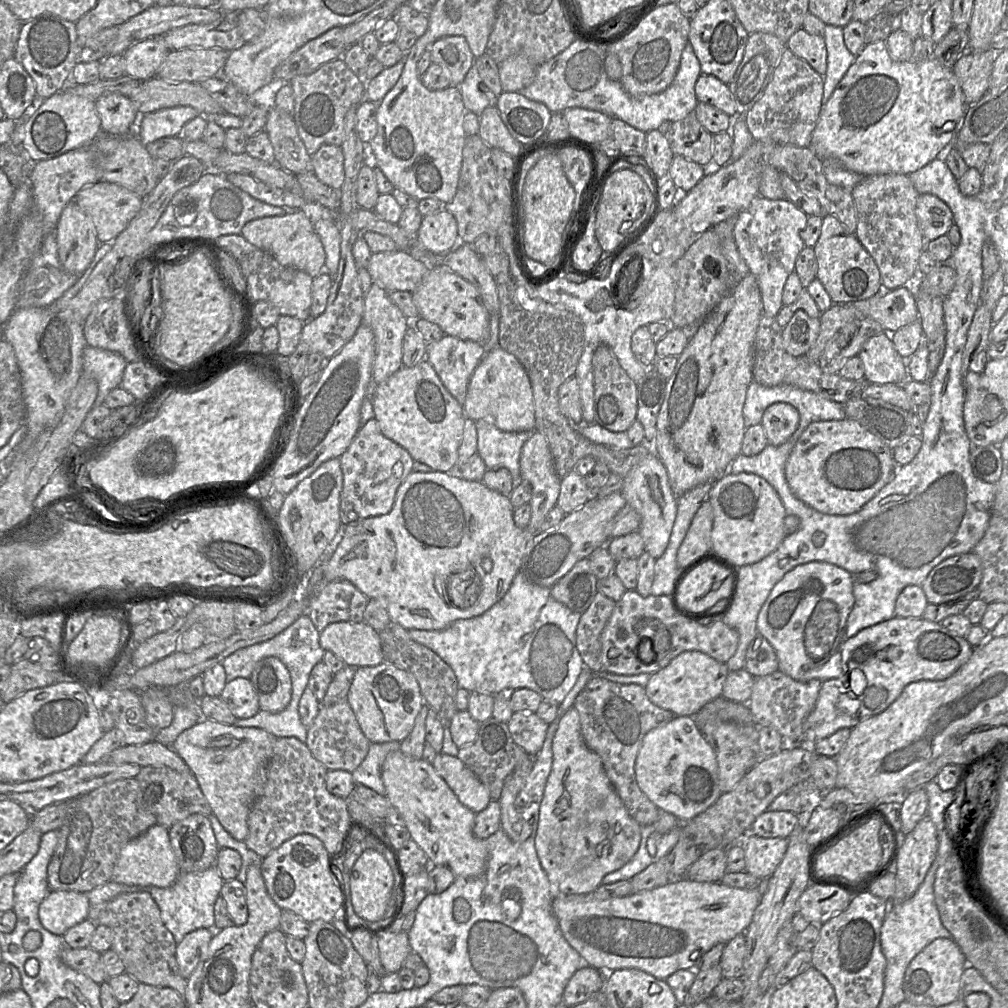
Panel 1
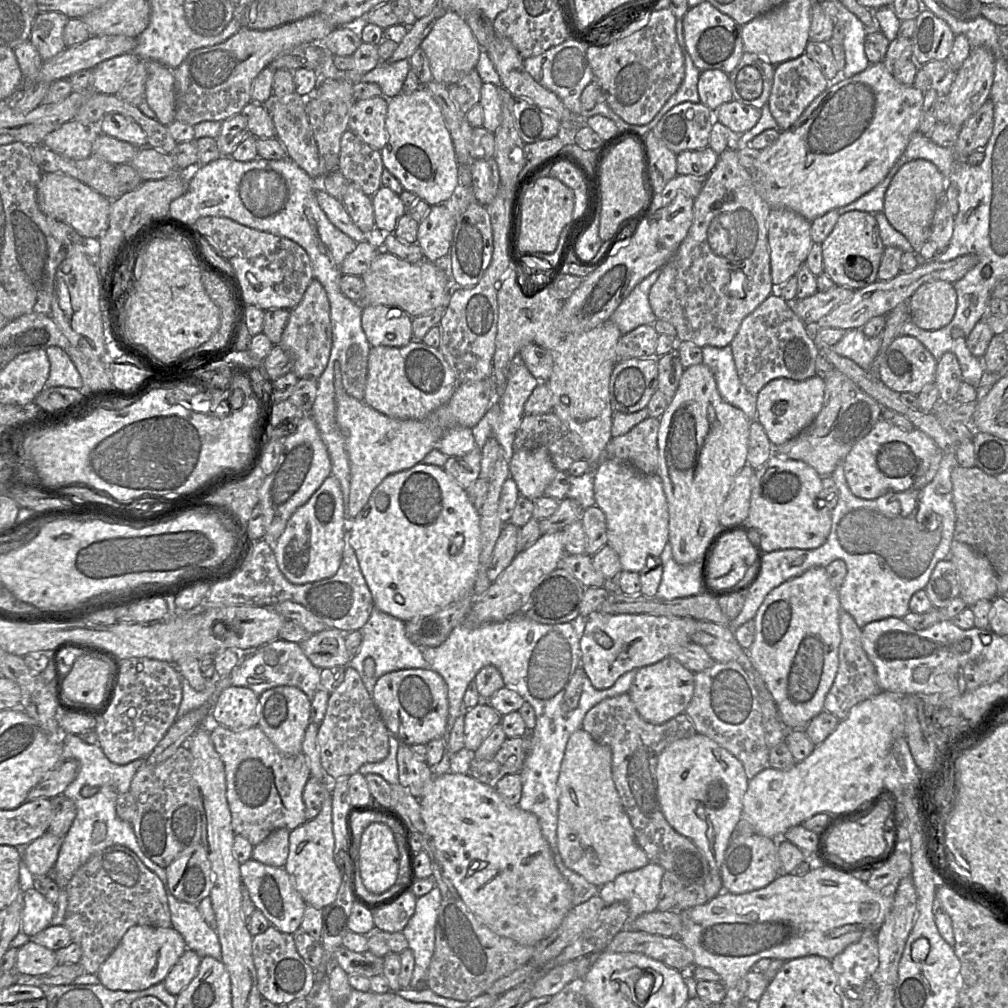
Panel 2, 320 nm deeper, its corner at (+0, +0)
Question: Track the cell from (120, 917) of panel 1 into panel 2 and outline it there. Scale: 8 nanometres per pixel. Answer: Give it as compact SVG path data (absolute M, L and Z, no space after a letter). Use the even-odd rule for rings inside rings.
M113 845L93 855L75 871L66 891L68 904L63 925L70 932L71 941L81 947L79 963L87 974L98 972L130 927L172 927L161 880L125 846Z

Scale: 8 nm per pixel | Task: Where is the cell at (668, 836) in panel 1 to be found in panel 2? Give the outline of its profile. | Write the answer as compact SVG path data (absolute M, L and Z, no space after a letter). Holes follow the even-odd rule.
M649 862L646 866L624 872L599 888L606 905L623 902L628 906L629 919L655 911L665 869Z

